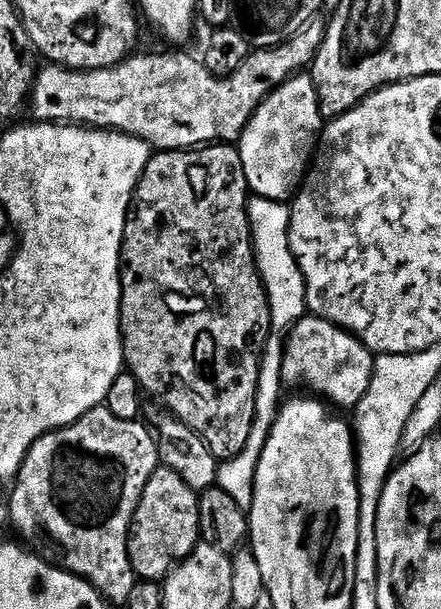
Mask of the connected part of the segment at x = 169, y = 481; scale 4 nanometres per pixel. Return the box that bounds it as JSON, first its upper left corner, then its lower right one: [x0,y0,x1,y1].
[129,468,203,579]

